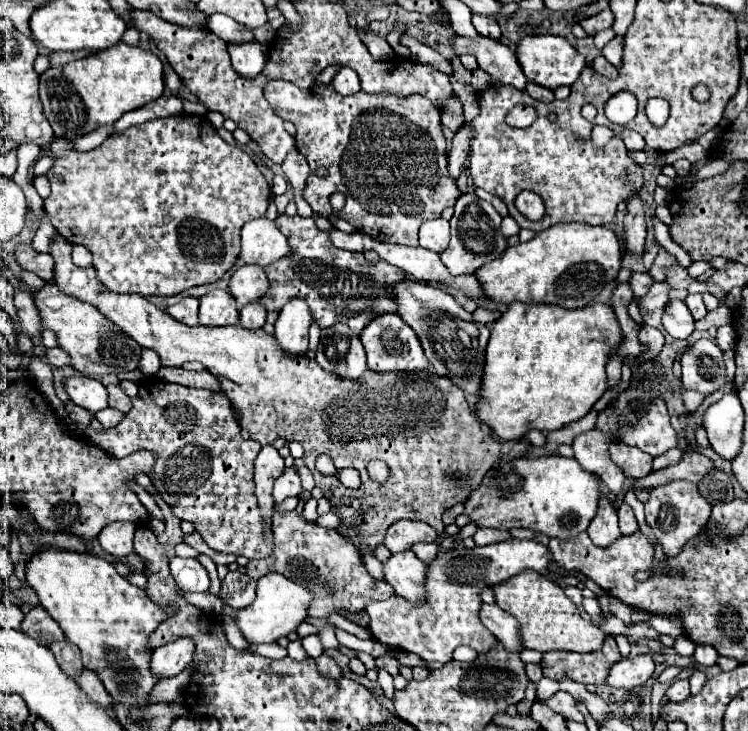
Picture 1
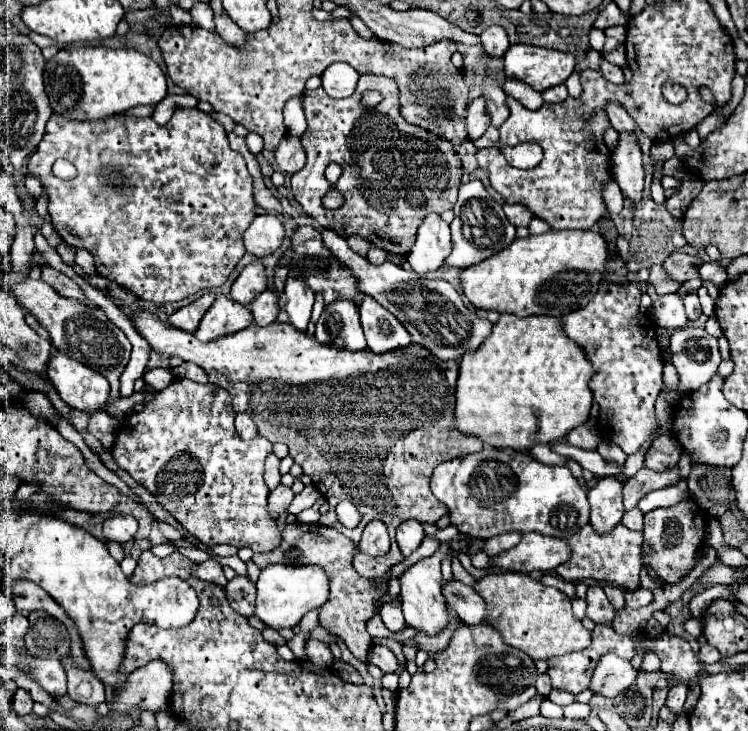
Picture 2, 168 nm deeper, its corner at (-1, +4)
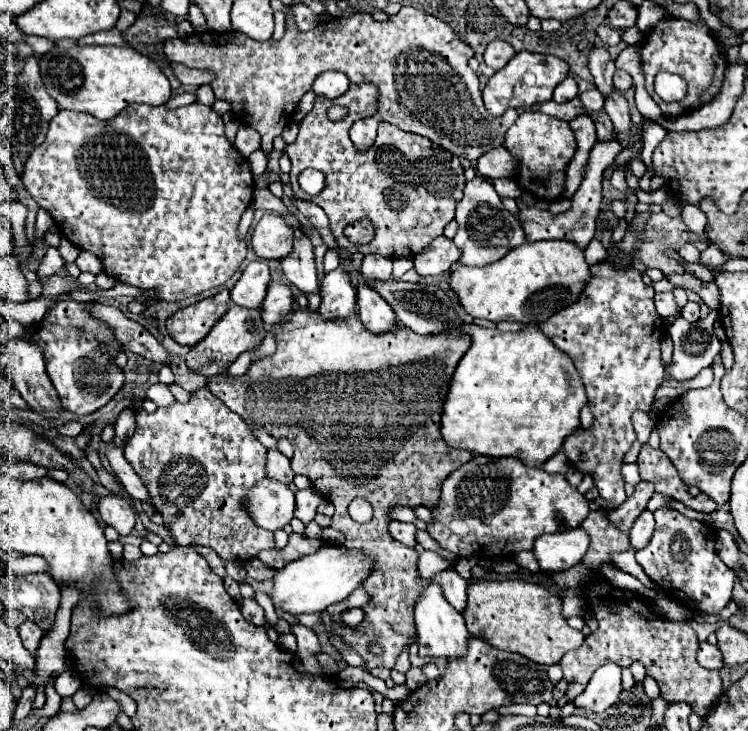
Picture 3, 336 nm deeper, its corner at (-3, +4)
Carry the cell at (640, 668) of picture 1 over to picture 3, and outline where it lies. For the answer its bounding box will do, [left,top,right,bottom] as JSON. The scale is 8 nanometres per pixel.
[574,665,622,713]

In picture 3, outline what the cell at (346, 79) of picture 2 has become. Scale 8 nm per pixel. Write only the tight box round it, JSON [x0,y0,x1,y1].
[312,71,350,99]

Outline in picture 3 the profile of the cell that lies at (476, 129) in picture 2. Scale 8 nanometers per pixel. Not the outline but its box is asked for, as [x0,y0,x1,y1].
[482,51,568,117]

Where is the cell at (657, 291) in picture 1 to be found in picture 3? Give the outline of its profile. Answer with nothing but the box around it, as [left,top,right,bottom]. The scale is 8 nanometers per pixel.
[700,245,728,269]

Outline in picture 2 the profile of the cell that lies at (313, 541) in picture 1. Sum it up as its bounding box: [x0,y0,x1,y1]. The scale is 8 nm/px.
[252,523,386,663]

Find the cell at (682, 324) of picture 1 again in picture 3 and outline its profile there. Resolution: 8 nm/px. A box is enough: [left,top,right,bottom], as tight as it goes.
[656,293,678,319]

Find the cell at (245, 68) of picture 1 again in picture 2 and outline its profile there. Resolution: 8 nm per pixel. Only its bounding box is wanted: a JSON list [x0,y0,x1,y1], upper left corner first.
[214,15,246,47]

